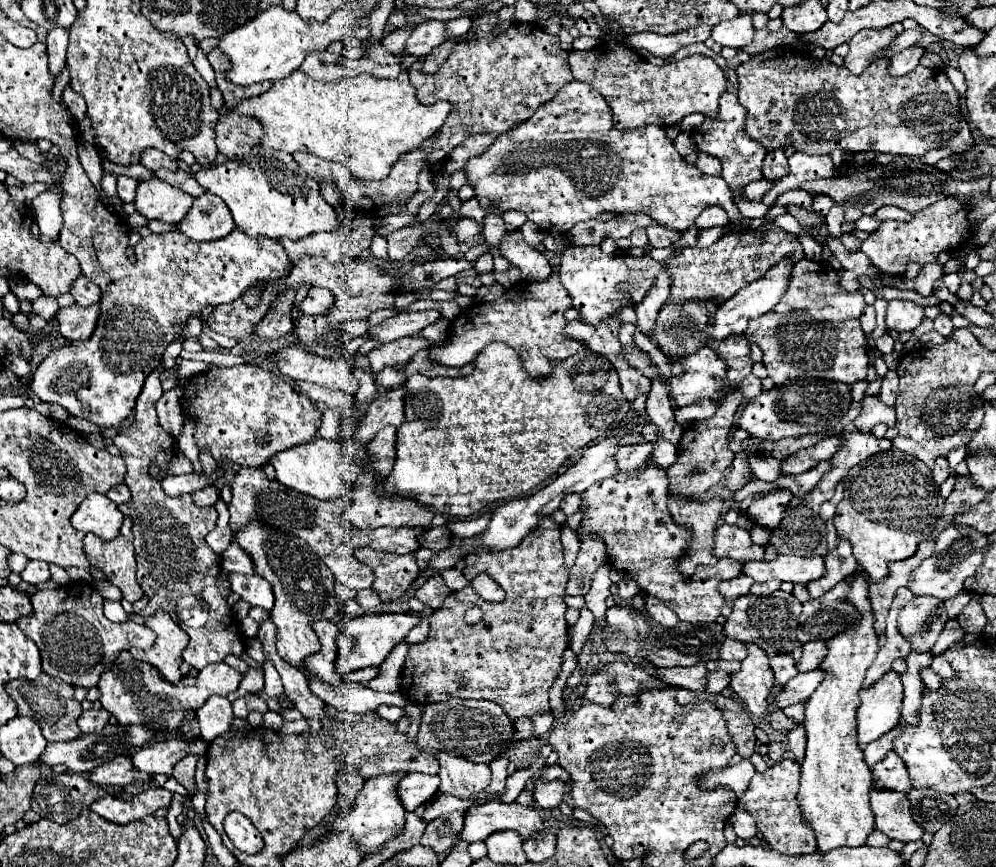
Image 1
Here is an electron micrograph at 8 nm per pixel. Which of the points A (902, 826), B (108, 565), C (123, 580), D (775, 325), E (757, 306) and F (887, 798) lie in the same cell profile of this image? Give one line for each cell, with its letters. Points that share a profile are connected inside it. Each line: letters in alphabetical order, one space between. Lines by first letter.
A F
B C
D
E

